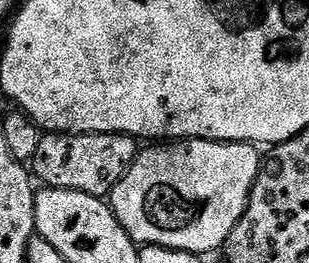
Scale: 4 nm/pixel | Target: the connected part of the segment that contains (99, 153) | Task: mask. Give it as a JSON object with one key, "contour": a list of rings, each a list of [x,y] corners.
{"contour":[[[49,132],[41,138],[37,154],[29,161],[30,171],[40,185],[61,190],[77,190],[100,198],[110,197],[137,155],[136,137],[109,134],[73,134]]]}

